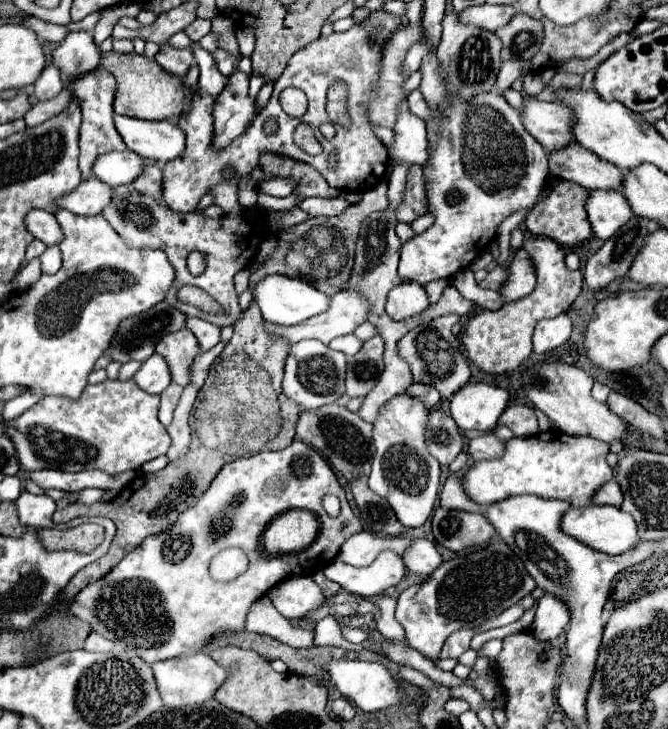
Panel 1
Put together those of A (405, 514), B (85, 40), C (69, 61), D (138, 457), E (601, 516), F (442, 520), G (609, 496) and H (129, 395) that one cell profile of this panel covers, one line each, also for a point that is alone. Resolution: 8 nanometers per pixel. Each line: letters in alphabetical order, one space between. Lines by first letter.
A
B C
D H
E
F
G

